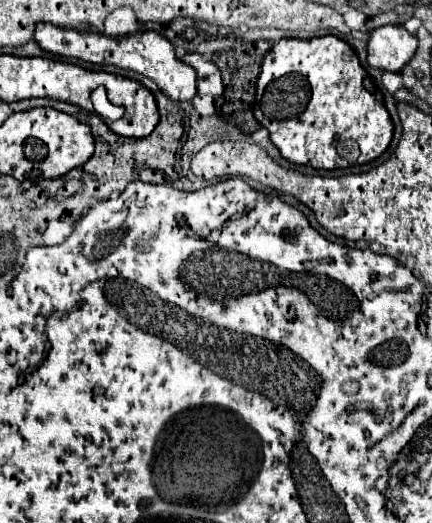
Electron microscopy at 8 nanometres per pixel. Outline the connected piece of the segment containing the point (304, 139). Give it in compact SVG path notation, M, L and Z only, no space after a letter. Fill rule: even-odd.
M334 35L316 37L310 41L282 39L264 57L256 85L254 117L262 127L268 129L270 141L280 151L280 155L290 163L310 165L314 169L340 169L370 163L388 149L394 127L384 107L382 93L380 91L372 93L362 85L364 73L366 71L360 67L360 61L356 53L350 49L350 45L346 45L342 39ZM346 139L354 139L360 147L360 157L354 163L342 159L336 151L336 145Z

